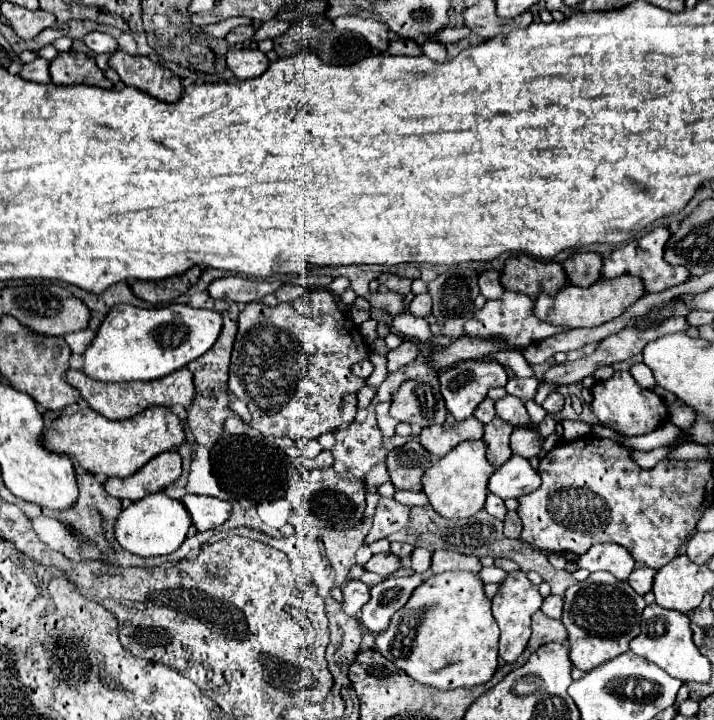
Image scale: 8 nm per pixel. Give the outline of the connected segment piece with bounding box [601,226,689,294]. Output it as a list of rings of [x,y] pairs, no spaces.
[[[659,226],[647,234],[643,234],[641,238],[637,240],[631,240],[629,244],[613,250],[605,260],[603,260],[603,268],[601,268],[601,276],[603,278],[615,278],[615,276],[621,276],[621,274],[631,274],[631,276],[637,276],[643,286],[645,286],[645,292],[661,292],[665,288],[671,288],[671,286],[677,286],[677,284],[683,284],[687,280],[687,268],[683,266],[669,266],[665,260],[663,260],[663,246],[665,242],[669,240],[669,230],[665,226]]]

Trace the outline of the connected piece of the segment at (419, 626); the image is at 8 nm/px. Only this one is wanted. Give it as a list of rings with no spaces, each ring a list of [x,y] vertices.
[[[443,572],[429,576],[419,588],[415,588],[409,602],[395,612],[395,616],[391,616],[387,630],[375,636],[375,648],[385,658],[405,670],[411,678],[435,688],[469,688],[491,680],[497,668],[497,642],[499,628],[491,614],[491,600],[485,596],[477,574],[471,572]]]

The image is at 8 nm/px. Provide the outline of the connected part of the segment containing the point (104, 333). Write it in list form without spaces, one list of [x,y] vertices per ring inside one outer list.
[[[115,304],[83,352],[81,372],[101,382],[157,380],[203,356],[215,344],[221,326],[221,314],[207,308],[191,308],[187,304],[171,304],[163,308]]]

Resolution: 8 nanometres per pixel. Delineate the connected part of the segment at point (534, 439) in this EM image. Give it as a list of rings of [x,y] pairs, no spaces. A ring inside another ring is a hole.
[[[519,428],[511,434],[511,450],[523,458],[533,458],[541,450],[541,436],[535,430]]]

